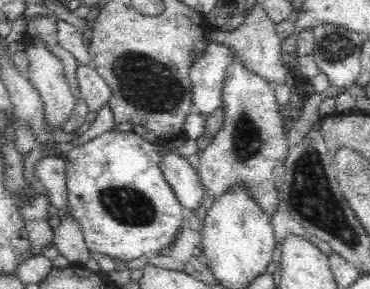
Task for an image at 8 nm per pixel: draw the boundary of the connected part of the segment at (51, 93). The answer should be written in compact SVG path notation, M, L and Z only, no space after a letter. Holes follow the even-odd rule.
M25 40L29 56L27 78L42 101L43 121L49 131L62 130L77 102L64 76L62 63L41 42ZM35 44L35 46L29 46Z

